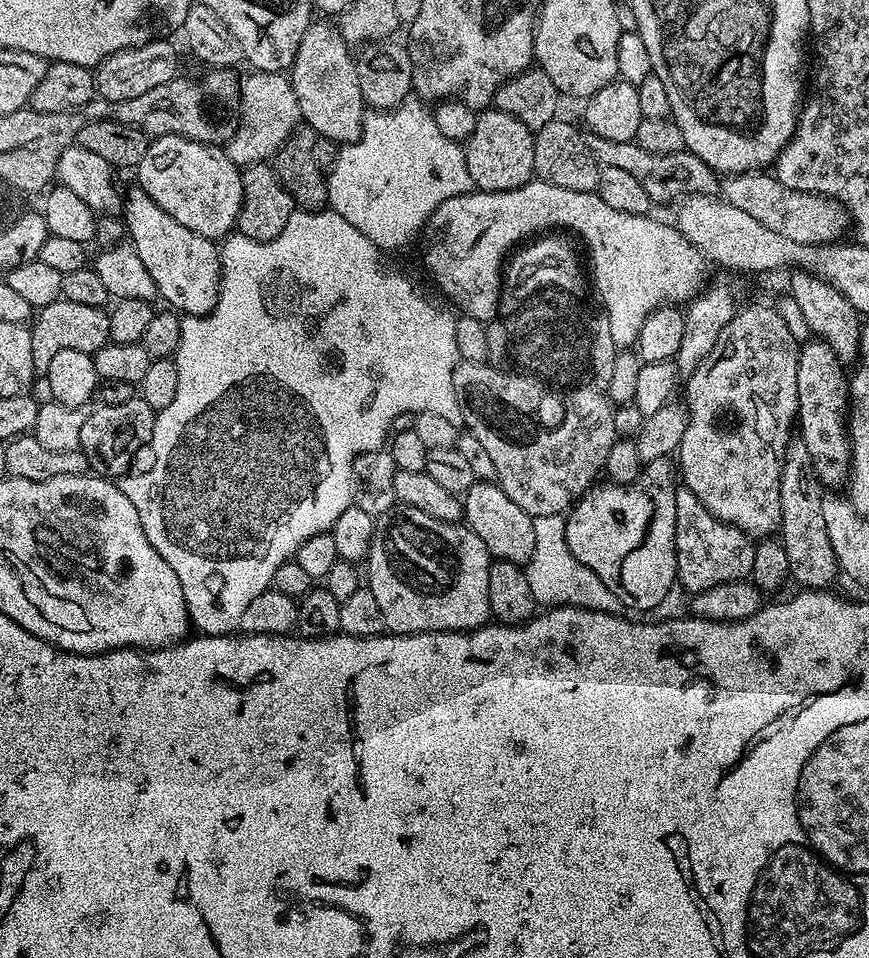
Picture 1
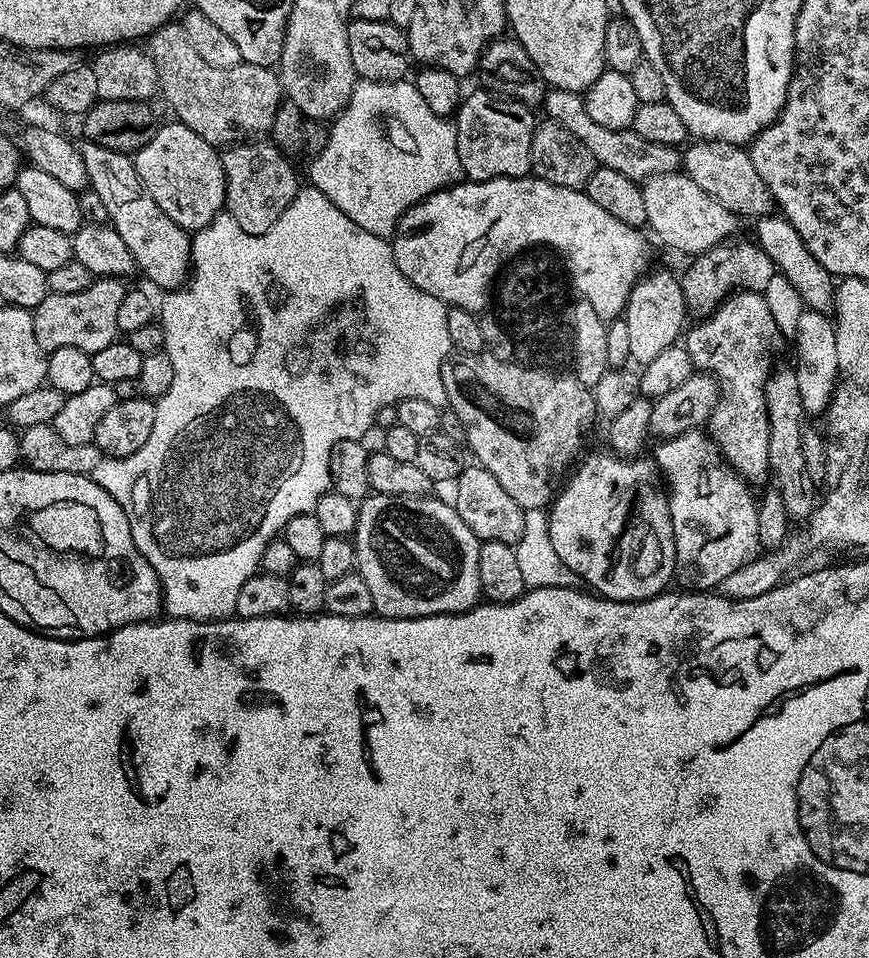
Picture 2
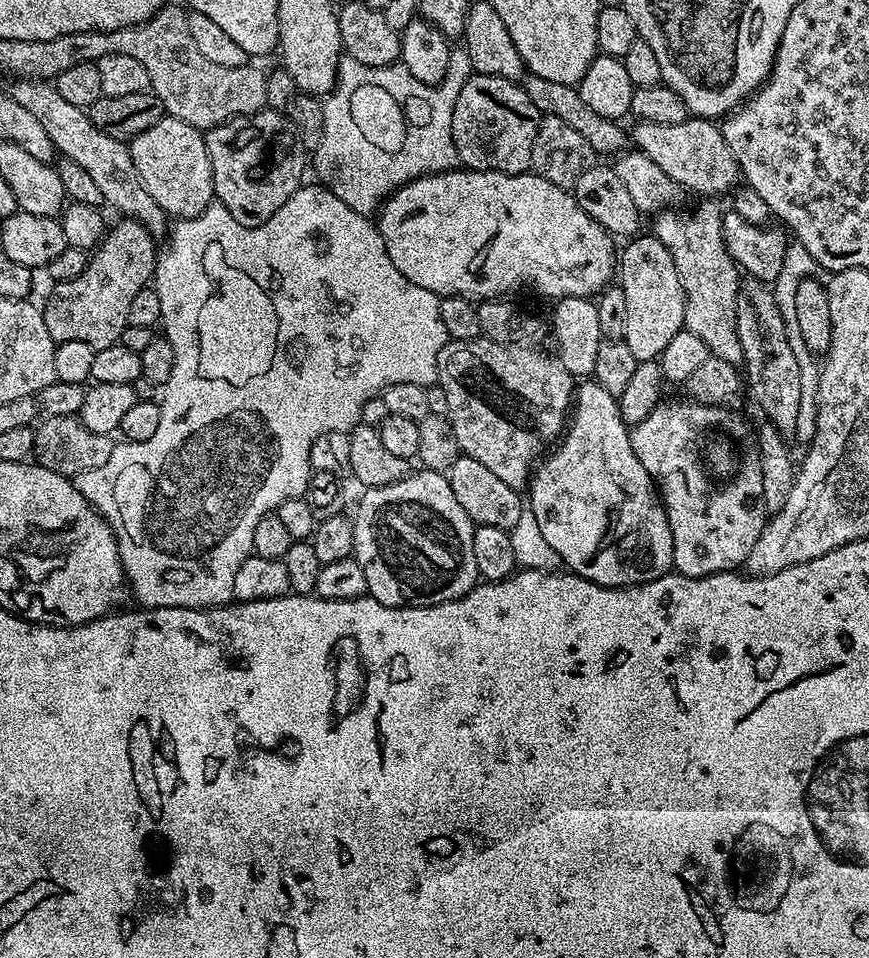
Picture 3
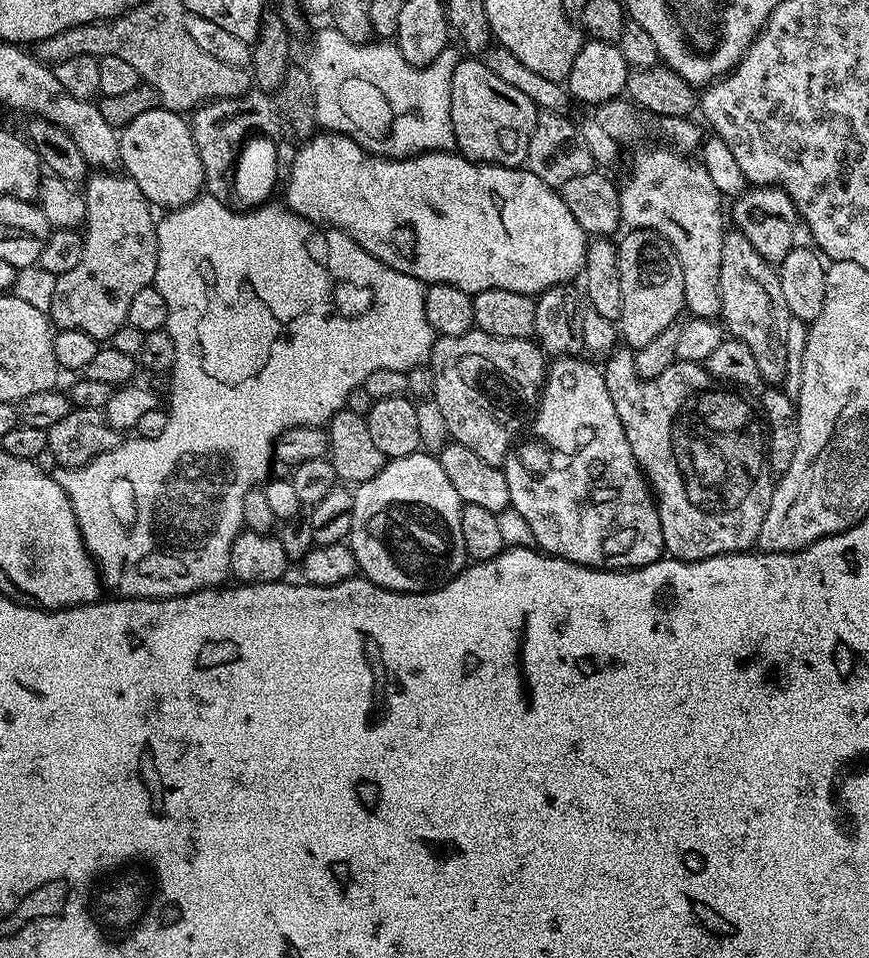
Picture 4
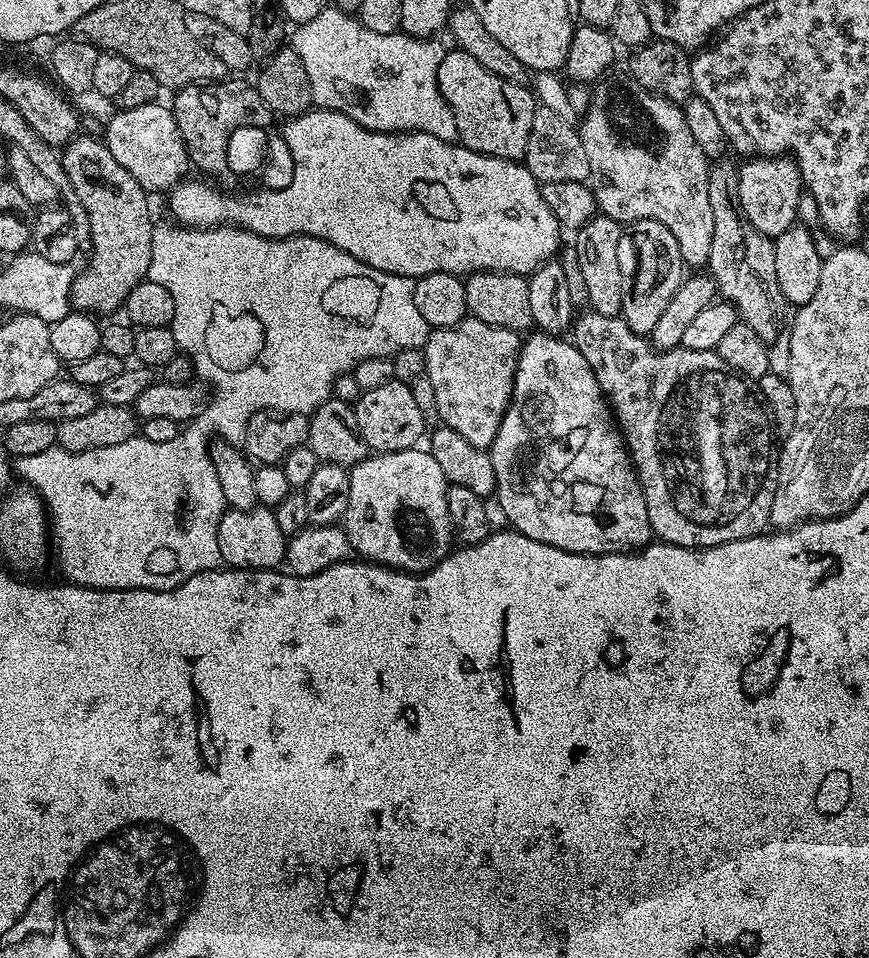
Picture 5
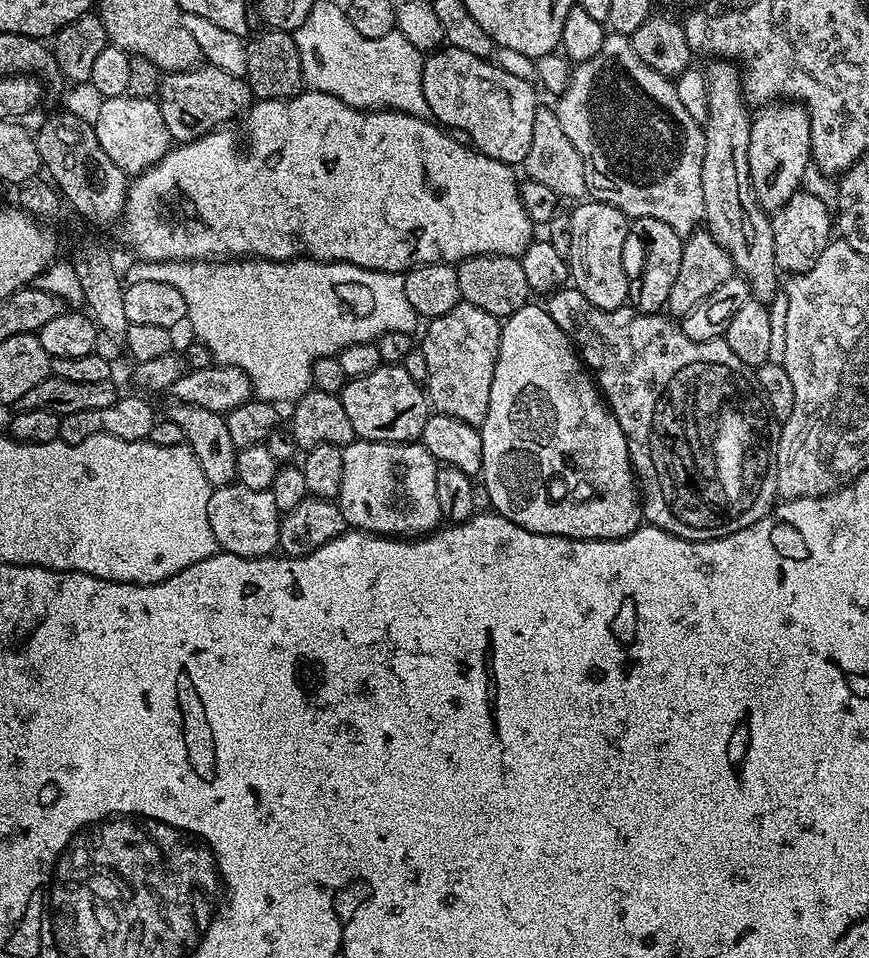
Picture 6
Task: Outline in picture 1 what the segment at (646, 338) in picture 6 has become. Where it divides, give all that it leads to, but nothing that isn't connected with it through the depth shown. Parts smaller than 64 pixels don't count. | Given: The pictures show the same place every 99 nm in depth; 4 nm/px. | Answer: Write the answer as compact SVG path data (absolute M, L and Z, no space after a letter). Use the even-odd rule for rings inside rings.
M683 486L676 489L676 579L688 594L722 586L722 582L748 580L754 566L756 544L742 530L723 524L694 493Z

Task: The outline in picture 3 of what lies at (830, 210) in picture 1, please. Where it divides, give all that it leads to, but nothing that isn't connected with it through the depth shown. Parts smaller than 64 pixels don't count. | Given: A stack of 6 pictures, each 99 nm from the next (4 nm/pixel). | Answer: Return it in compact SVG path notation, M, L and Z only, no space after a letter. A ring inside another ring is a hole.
M690 116L680 123L639 121L634 126L630 132L633 145L685 191L692 190L698 196L714 198L729 193L737 185L740 178L737 160L726 145L723 129L715 121Z

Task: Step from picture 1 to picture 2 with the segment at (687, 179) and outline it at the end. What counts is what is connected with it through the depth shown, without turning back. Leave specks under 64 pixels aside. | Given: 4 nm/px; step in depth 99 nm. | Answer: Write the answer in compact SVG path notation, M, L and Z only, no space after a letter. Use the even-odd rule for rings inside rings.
M549 87L544 94L543 108L545 112L543 115L547 119L566 126L566 130L570 130L570 134L574 134L574 138L578 138L578 142L586 145L586 150L590 150L590 154L594 154L597 165L601 168L618 170L618 174L626 174L626 178L643 182L649 180L651 176L675 172L681 167L682 152L679 147L671 148L662 146L658 142L649 142L647 138L634 134L632 127L622 130L606 130L606 126L593 122L590 114L586 114L584 98L579 92Z

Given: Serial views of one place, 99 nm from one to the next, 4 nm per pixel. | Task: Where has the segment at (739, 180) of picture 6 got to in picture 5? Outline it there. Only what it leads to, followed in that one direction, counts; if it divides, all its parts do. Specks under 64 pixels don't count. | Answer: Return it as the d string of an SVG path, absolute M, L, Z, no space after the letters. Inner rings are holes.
M721 159L721 164L713 163L708 170L708 189L710 190L710 206L714 206L714 234L710 238L710 258L706 265L713 282L716 283L716 291L728 303L736 306L736 315L758 338L765 342L776 339L781 331L786 328L786 316L784 311L790 308L782 294L782 286L778 286L778 274L774 271L774 243L769 237L764 236L744 217L740 211L738 202L738 178L740 173L737 165Z

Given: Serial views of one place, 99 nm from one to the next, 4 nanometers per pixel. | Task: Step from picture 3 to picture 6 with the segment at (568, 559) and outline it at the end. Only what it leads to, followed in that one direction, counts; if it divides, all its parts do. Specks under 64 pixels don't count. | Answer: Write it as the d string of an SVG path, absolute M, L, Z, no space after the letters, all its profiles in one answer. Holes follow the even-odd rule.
M535 302L523 304L514 314L510 314L500 325L500 345L498 346L498 354L496 355L496 365L494 366L494 382L490 382L490 406L486 410L486 418L484 423L479 425L480 437L482 438L482 483L489 490L489 502L497 516L505 516L510 522L514 522L518 526L522 526L531 532L537 532L543 536L569 536L571 540L621 540L624 536L636 531L642 524L642 493L638 487L638 481L632 466L632 456L628 452L628 443L622 434L622 426L618 426L618 422L614 418L611 408L608 407L595 379L590 375L587 368L584 367L584 361L576 355L576 349L572 347L571 340L568 339L566 333L560 329L558 322L554 322L554 318L550 318L547 307L540 308Z

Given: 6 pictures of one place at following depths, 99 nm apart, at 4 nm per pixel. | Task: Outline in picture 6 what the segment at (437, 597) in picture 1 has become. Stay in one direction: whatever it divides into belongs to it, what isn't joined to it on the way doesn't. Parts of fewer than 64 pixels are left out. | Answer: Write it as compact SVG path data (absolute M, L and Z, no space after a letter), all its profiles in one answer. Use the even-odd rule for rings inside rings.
M357 438L352 443L343 445L343 449L342 486L338 503L349 529L371 532L373 536L420 538L441 527L442 513L434 487L438 462L425 450L423 444L377 444L375 440Z

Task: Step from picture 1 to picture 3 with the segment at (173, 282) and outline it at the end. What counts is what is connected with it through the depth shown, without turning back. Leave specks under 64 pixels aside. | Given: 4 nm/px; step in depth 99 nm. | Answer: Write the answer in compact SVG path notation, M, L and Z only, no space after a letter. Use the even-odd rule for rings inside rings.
M17 79L13 84L16 85L10 88L10 95L14 102L18 102L18 106L30 110L30 114L38 118L42 130L46 130L50 142L63 159L78 162L78 166L82 166L82 170L90 174L98 190L102 190L107 207L120 212L116 214L121 217L136 220L154 238L163 237L169 231L169 217L160 209L158 202L150 198L146 186L142 186L142 178L138 178L138 170L125 141L110 138L110 134L102 134L102 130L98 130L94 122L90 122L85 109L71 105L70 102L66 102L66 98L62 98L62 94L58 94L55 83Z

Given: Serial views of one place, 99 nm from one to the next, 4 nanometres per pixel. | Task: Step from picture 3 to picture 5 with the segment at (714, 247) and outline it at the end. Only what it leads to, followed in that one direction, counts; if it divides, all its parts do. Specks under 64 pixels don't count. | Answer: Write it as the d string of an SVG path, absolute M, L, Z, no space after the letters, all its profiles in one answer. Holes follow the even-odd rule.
M627 74L611 76L601 79L591 89L591 91L593 90L592 101L589 102L588 109L585 112L583 109L582 119L578 124L582 146L586 150L586 158L590 158L590 187L592 193L596 195L596 207L603 215L609 216L612 220L617 220L622 226L631 226L636 220L662 222L662 226L666 226L666 230L670 230L670 234L674 234L674 238L678 238L678 250L682 250L682 258L685 265L692 270L703 269L710 258L710 238L714 234L714 206L710 206L710 190L708 189L710 157L704 153L702 146L698 146L698 142L694 142L689 128L686 127L686 118L681 105L672 104L666 98L646 90L646 86L638 86L638 82Z

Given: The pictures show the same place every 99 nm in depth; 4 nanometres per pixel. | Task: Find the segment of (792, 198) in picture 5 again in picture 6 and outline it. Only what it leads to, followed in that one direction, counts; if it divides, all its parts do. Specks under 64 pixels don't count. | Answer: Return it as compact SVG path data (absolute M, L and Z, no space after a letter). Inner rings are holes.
M769 102L752 116L750 130L750 182L756 202L769 214L774 214L790 198L801 191L804 175L812 160L812 139L808 109L795 102Z

